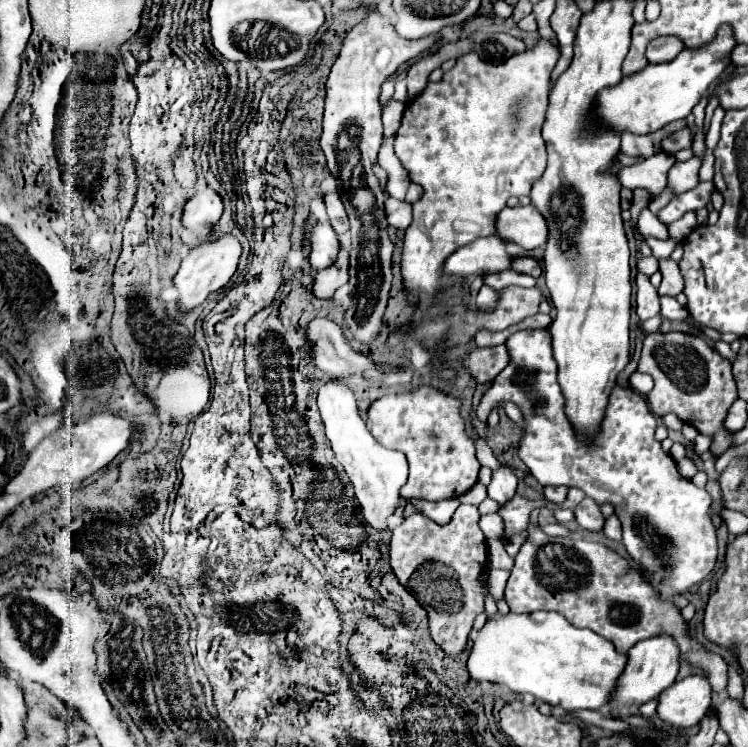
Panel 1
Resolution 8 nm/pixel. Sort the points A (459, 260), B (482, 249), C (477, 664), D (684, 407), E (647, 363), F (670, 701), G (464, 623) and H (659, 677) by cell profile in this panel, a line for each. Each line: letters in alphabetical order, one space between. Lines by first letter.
A B
C
D E
F
G
H

